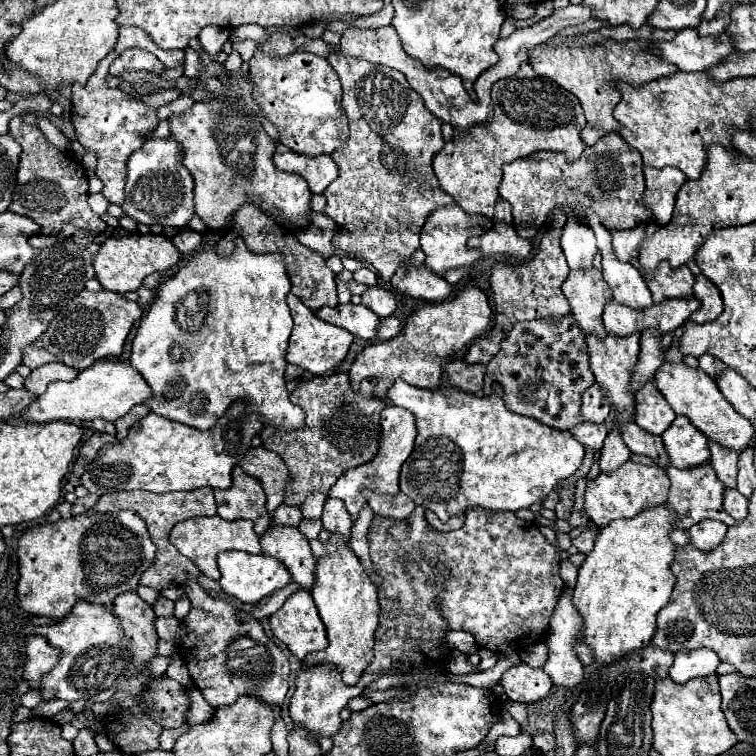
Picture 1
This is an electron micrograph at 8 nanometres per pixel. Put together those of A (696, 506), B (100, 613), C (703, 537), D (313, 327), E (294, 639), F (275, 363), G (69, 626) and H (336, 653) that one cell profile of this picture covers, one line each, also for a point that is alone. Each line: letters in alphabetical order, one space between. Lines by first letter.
A
B G
C
D
E
F
H

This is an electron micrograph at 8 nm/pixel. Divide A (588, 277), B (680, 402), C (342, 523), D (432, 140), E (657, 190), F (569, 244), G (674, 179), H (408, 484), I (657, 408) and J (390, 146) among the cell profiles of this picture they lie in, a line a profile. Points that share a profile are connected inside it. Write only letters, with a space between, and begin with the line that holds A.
A
B
C
D J
E G
F
H
I

